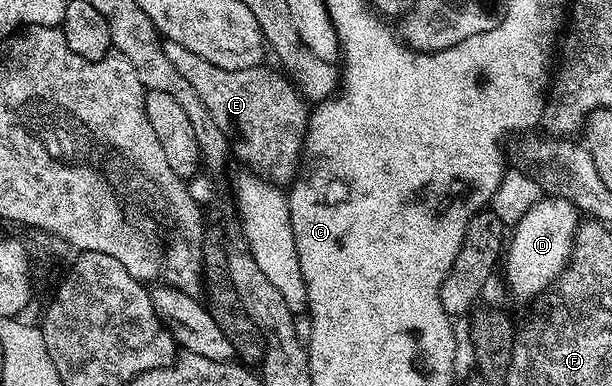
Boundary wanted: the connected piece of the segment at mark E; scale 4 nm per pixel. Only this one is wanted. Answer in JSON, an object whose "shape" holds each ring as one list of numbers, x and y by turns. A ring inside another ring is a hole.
{"shape":[[165,41,164,46,167,59,171,59,171,67,175,67,187,83,191,83,195,95,203,99,203,107,211,119,215,119,225,132,232,156,237,156,248,172,256,173,275,185,288,186,299,172,311,112,294,84,280,72,277,74,261,65,229,71,215,67,215,63,207,63,207,59,195,55,195,51,179,47,179,43,174,41]]}

